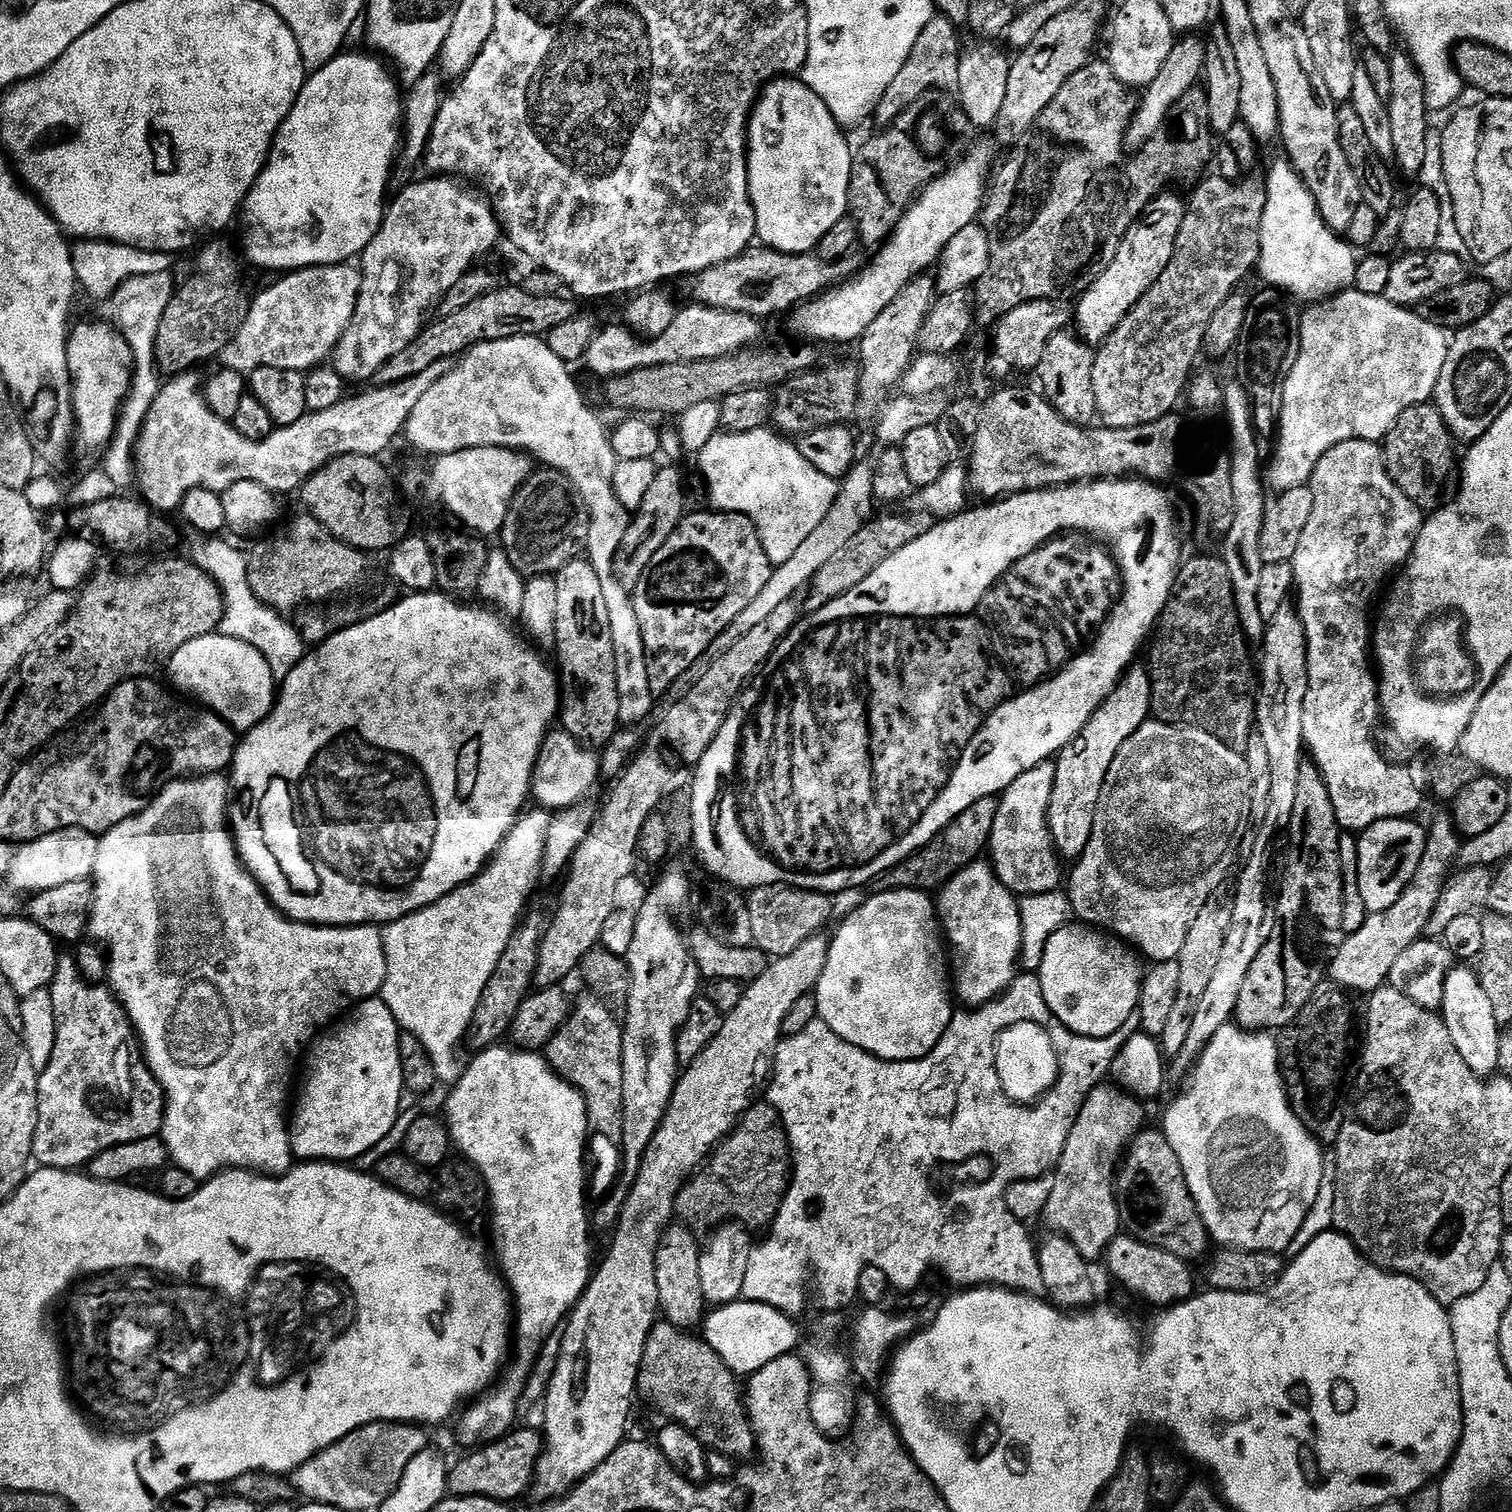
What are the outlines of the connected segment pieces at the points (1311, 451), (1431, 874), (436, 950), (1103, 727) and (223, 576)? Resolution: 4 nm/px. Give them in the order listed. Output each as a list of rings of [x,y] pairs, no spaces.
[[[1345,290],[1337,292],[1334,296],[1329,296],[1327,300],[1305,307],[1300,318],[1300,353],[1286,378],[1284,390],[1278,397],[1279,403],[1281,402],[1280,441],[1276,444],[1276,453],[1272,456],[1272,465],[1269,468],[1267,465],[1266,468],[1266,480],[1271,491],[1273,488],[1273,493],[1279,494],[1286,490],[1305,487],[1311,481],[1314,470],[1326,454],[1326,450],[1338,446],[1338,442],[1350,442],[1351,440],[1383,441],[1384,437],[1388,435],[1388,431],[1394,426],[1394,422],[1398,422],[1398,418],[1407,408],[1415,404],[1429,403],[1433,399],[1436,383],[1442,374],[1442,366],[1446,366],[1449,343],[1450,336],[1447,331],[1427,321],[1426,318],[1420,317],[1418,312],[1411,307],[1390,302],[1383,295],[1371,296],[1355,290]]]
[[[1447,813],[1436,817],[1432,826],[1429,825],[1427,833],[1426,849],[1423,851],[1418,870],[1406,890],[1394,902],[1394,906],[1390,906],[1388,910],[1369,913],[1361,930],[1349,933],[1333,958],[1331,955],[1328,975],[1330,974],[1329,979],[1333,983],[1356,994],[1371,994],[1387,983],[1389,972],[1403,950],[1421,939],[1430,914],[1437,905],[1441,890],[1451,873],[1450,866],[1455,865],[1459,857],[1462,843],[1455,824]]]
[[[528,810],[521,815],[500,843],[496,855],[475,880],[461,884],[449,896],[442,897],[422,910],[406,914],[393,924],[383,925],[386,954],[386,978],[382,989],[384,1005],[390,1014],[394,1014],[403,1031],[414,1034],[414,1038],[426,1046],[426,1054],[430,1054],[430,1062],[434,1062],[434,1074],[441,1085],[452,1086],[460,1079],[462,1068],[456,1065],[460,1039],[469,1035],[482,990],[486,990],[486,982],[490,982],[490,974],[494,974],[494,966],[498,966],[498,958],[502,958],[506,942],[510,942],[516,933],[516,925],[526,910],[524,903],[531,896],[536,882],[541,881],[540,867],[552,816],[544,810],[535,811]]]
[[[1133,666],[1121,676],[1116,689],[1098,706],[1083,730],[1055,757],[1056,777],[1048,807],[1048,829],[1052,845],[1065,861],[1072,862],[1084,855],[1094,830],[1094,814],[1110,762],[1114,762],[1114,754],[1122,750],[1126,738],[1137,732],[1152,715],[1152,673],[1147,667]]]
[[[195,537],[190,546],[189,557],[193,564],[208,574],[224,590],[224,614],[219,626],[219,633],[230,638],[238,638],[259,650],[270,666],[272,677],[278,684],[283,683],[294,666],[304,660],[308,648],[301,631],[287,621],[283,613],[266,606],[253,592],[249,584],[248,557],[245,551],[240,552],[230,543],[215,537]]]

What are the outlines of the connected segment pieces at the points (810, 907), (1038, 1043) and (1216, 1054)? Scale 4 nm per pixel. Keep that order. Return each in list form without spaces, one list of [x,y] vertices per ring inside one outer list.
[[[754,888],[747,893],[750,906],[750,927],[754,930],[753,945],[775,958],[798,950],[806,938],[825,931],[832,916],[832,904],[823,892],[811,892],[805,888]]]
[[[1028,1020],[1008,1027],[997,1040],[996,1069],[1008,1100],[1017,1104],[1035,1103],[1053,1087],[1059,1076],[1059,1057],[1049,1031]]]
[[[1233,1022],[1222,1026],[1214,1038],[1206,1046],[1206,1050],[1199,1058],[1187,1077],[1188,1085],[1184,1088],[1184,1093],[1169,1106],[1164,1112],[1164,1125],[1162,1131],[1164,1137],[1174,1146],[1174,1154],[1178,1154],[1178,1162],[1182,1162],[1182,1170],[1186,1174],[1186,1182],[1190,1194],[1196,1203],[1198,1214],[1202,1222],[1208,1228],[1209,1237],[1213,1241],[1217,1240],[1217,1245],[1229,1248],[1245,1248],[1247,1252],[1278,1252],[1284,1254],[1290,1242],[1294,1241],[1294,1236],[1298,1234],[1302,1224],[1306,1221],[1306,1216],[1310,1214],[1311,1207],[1314,1206],[1318,1198],[1318,1190],[1321,1185],[1323,1170],[1326,1167],[1324,1161],[1325,1149],[1319,1140],[1312,1136],[1303,1122],[1296,1116],[1296,1111],[1288,1103],[1288,1090],[1284,1083],[1284,1077],[1280,1070],[1280,1051],[1278,1040],[1271,1031],[1268,1030],[1245,1030],[1239,1024]]]

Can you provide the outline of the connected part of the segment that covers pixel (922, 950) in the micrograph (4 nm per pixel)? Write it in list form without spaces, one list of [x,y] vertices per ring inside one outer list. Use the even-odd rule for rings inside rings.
[[[900,888],[896,892],[877,892],[869,895],[869,897],[869,900],[866,901],[861,908],[854,909],[853,912],[841,922],[840,929],[838,929],[836,932],[836,937],[834,935],[831,937],[828,945],[828,957],[826,958],[826,970],[822,970],[822,978],[816,983],[816,987],[814,989],[816,1011],[819,1019],[824,1020],[826,1022],[826,1026],[830,1026],[830,1030],[834,1030],[834,1034],[838,1034],[838,1038],[842,1038],[846,1042],[850,1042],[856,1048],[861,1048],[863,1052],[869,1052],[870,1055],[877,1056],[880,1060],[920,1060],[926,1054],[930,1054],[930,1050],[934,1050],[934,1046],[944,1037],[944,1032],[950,1026],[950,1022],[952,1021],[952,1013],[954,1011],[954,996],[950,991],[950,964],[946,959],[946,940],[942,935],[942,925],[936,910],[936,905],[933,897],[929,895],[929,893],[915,892],[909,888]]]

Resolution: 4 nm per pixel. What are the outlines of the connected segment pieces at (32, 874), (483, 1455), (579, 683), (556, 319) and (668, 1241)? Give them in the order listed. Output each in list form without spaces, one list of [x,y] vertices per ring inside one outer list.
[[[63,828],[29,844],[21,844],[12,854],[7,887],[17,894],[35,894],[42,890],[54,890],[54,886],[63,886],[66,882],[87,880],[94,870],[99,849],[97,833],[81,828]]]
[[[532,1428],[509,1431],[508,1435],[485,1443],[477,1452],[461,1458],[448,1469],[448,1490],[454,1496],[481,1496],[491,1500],[516,1502],[523,1492],[527,1493],[536,1478],[536,1464],[544,1453],[544,1437]]]
[[[577,558],[571,560],[566,566],[562,566],[560,572],[555,573],[558,582],[558,630],[556,631],[556,646],[554,655],[560,659],[560,668],[558,664],[558,679],[562,689],[562,703],[558,713],[559,723],[563,731],[569,732],[575,740],[580,741],[585,746],[604,746],[621,727],[620,707],[618,706],[618,674],[614,670],[614,641],[610,638],[610,617],[606,611],[606,601],[602,595],[602,581],[598,579],[598,573],[594,571],[594,566],[590,566],[587,558]]]
[[[497,286],[493,292],[482,294],[482,298],[470,302],[470,306],[462,306],[462,310],[457,310],[455,314],[440,316],[433,324],[431,321],[416,335],[414,342],[406,346],[406,350],[394,354],[394,358],[390,358],[390,362],[386,362],[382,370],[378,370],[374,377],[375,383],[380,386],[397,384],[406,378],[422,374],[422,370],[434,366],[434,362],[459,357],[475,344],[482,342],[515,336],[543,337],[550,330],[554,330],[554,326],[570,322],[570,318],[578,314],[575,303],[577,304],[575,299],[564,294],[535,296],[526,294],[522,286],[516,288]]]
[[[687,1226],[668,1227],[660,1240],[656,1251],[656,1269],[654,1278],[658,1282],[658,1298],[660,1312],[667,1323],[685,1330],[692,1330],[703,1321],[706,1315],[706,1305],[702,1298],[702,1281],[698,1274],[698,1262],[702,1251],[701,1241]]]

